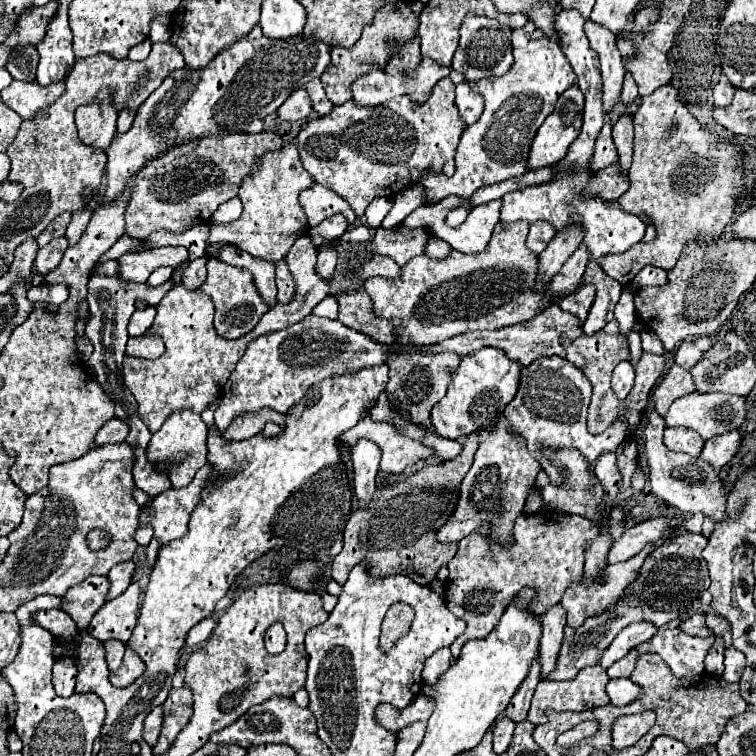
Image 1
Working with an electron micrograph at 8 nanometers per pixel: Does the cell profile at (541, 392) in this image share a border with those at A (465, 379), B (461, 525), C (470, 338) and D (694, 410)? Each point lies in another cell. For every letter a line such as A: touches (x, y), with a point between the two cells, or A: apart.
A: touches (515, 392)
B: touches (525, 441)
C: touches (545, 356)
D: apart

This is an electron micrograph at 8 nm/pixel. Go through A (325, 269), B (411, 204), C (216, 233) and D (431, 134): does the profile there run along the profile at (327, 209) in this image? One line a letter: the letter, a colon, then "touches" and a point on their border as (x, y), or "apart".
A: apart
B: apart
C: touches (301, 204)
D: touches (340, 196)

